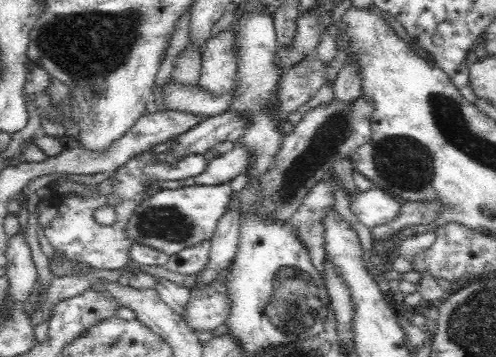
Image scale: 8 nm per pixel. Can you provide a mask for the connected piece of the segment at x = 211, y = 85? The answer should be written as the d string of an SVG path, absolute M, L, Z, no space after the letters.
M234 29L212 36L201 52L202 69L198 84L211 95L226 95L235 86L238 74L234 52Z

